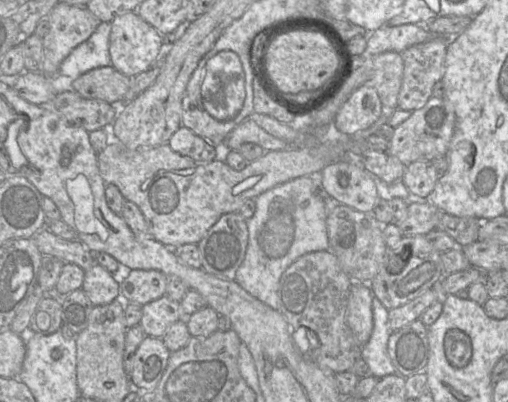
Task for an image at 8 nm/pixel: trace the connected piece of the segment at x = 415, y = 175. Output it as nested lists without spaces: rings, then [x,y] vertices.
[[[416,161],[406,166],[401,181],[412,194],[428,198],[438,179],[432,161]]]

